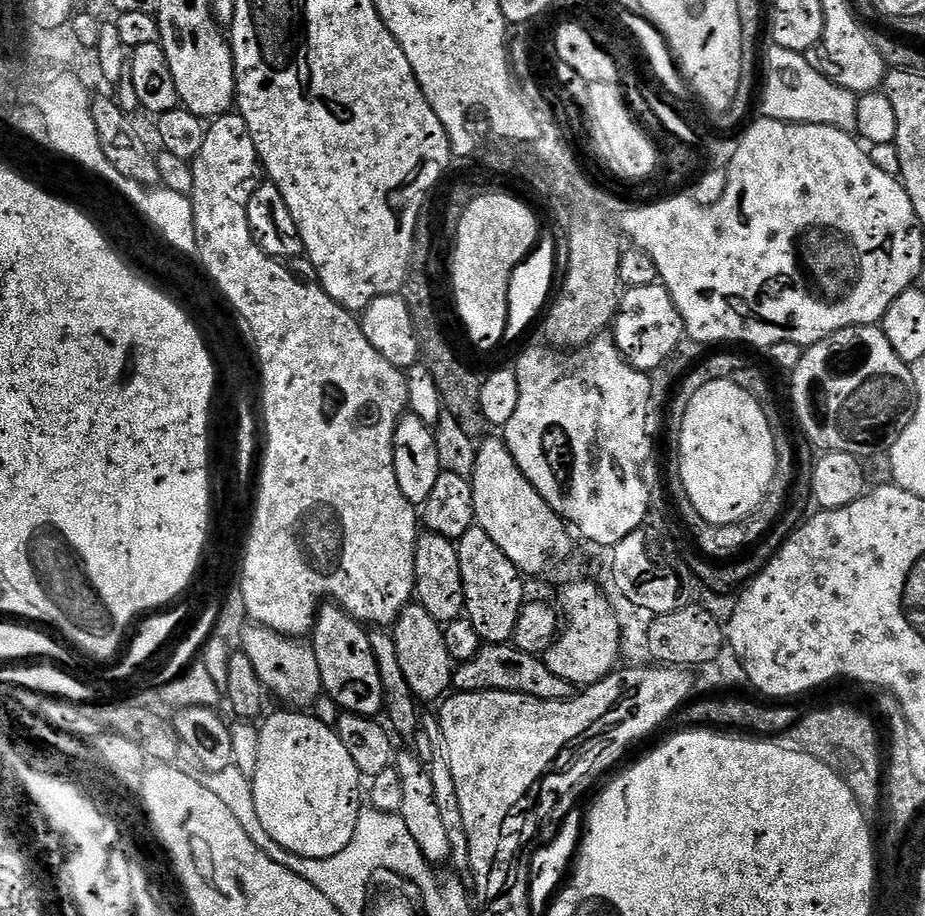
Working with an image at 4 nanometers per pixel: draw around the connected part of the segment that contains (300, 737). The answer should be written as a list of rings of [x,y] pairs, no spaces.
[[[304,710],[284,711],[288,712],[276,712],[265,724],[259,725],[258,768],[252,780],[254,810],[258,810],[266,834],[270,834],[278,845],[303,858],[330,858],[341,853],[353,837],[361,807],[356,799],[362,796],[362,777],[331,723],[323,724],[318,717],[307,716]]]

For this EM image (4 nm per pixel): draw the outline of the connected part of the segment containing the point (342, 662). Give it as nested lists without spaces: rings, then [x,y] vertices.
[[[328,602],[317,611],[310,633],[310,647],[318,658],[324,692],[344,712],[366,716],[366,702],[386,702],[384,683],[374,662],[370,638],[365,625],[344,611],[339,604]]]

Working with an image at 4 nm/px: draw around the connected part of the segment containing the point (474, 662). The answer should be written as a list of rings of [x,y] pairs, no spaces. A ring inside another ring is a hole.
[[[511,643],[484,644],[469,660],[463,661],[454,672],[456,692],[517,692],[543,700],[571,700],[577,695],[577,685],[558,678],[540,656],[531,656]]]

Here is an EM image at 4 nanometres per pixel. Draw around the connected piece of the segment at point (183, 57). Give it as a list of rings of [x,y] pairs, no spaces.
[[[198,42],[198,44],[196,44],[196,48],[172,48],[172,50],[170,50],[170,62],[168,64],[170,66],[170,74],[174,74],[174,86],[180,95],[179,103],[186,106],[188,111],[193,112],[195,116],[199,116],[201,118],[227,116],[233,111],[236,103],[236,64],[232,61],[232,46],[231,43],[226,46],[220,46],[220,42],[218,42],[218,48],[216,48],[216,50],[212,50],[212,48],[208,48],[208,46],[210,46],[210,44]]]

